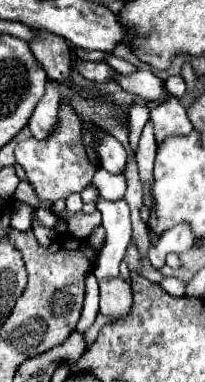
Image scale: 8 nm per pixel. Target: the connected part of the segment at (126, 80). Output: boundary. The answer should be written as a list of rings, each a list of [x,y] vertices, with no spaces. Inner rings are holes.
[[[138,69],[138,71],[134,71],[132,75],[122,75],[122,73],[118,73],[116,83],[118,83],[124,91],[134,93],[134,95],[138,95],[140,99],[150,101],[150,103],[160,103],[160,101],[166,97],[164,83],[162,83],[154,73],[148,73],[148,71],[144,71],[144,69]]]

